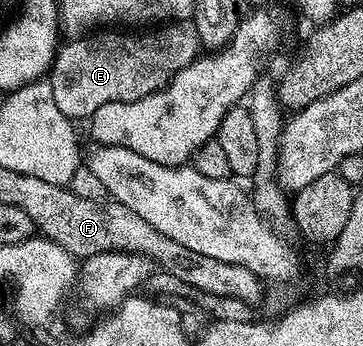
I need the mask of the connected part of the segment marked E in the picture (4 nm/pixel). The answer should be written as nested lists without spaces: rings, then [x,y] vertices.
[[[168,22],[163,26],[157,27],[155,30],[148,30],[145,36],[123,36],[120,30],[104,30],[99,34],[88,34],[83,38],[72,38],[57,51],[56,59],[52,62],[50,69],[50,81],[54,90],[55,105],[62,110],[62,113],[69,117],[73,122],[80,122],[80,119],[90,118],[94,114],[94,110],[98,110],[98,106],[106,106],[106,102],[122,102],[123,100],[141,100],[150,94],[159,92],[167,86],[167,84],[179,74],[191,60],[201,55],[200,39],[196,33],[195,27],[188,22]]]

